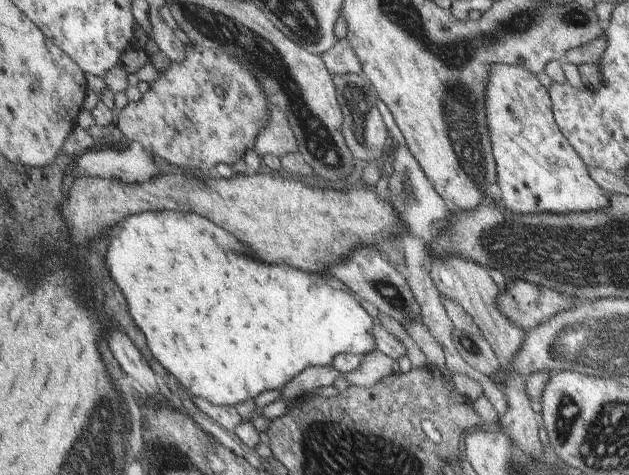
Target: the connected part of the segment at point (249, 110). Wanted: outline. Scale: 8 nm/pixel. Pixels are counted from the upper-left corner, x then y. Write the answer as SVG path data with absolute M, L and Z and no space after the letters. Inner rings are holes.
M192 42L185 54L187 58L183 62L171 63L165 72L159 74L140 101L128 102L124 106L120 116L122 134L130 144L141 142L151 153L187 170L207 172L217 164L233 166L244 158L247 150L254 148L254 141L267 126L267 118L275 106L265 100L259 82L237 56L231 58L225 53ZM217 86L224 90L221 96L217 94Z

